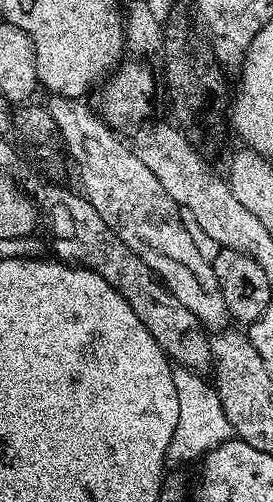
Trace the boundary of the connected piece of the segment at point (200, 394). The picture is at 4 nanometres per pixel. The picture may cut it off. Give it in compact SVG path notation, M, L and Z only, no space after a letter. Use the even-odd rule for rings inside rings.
M175 365L174 383L176 396L180 396L180 420L176 424L176 432L172 432L172 440L166 453L167 463L197 463L209 450L215 450L220 444L231 441L232 431L224 416L224 408L220 404L220 396L213 385L206 383L199 373L189 370L187 366Z

